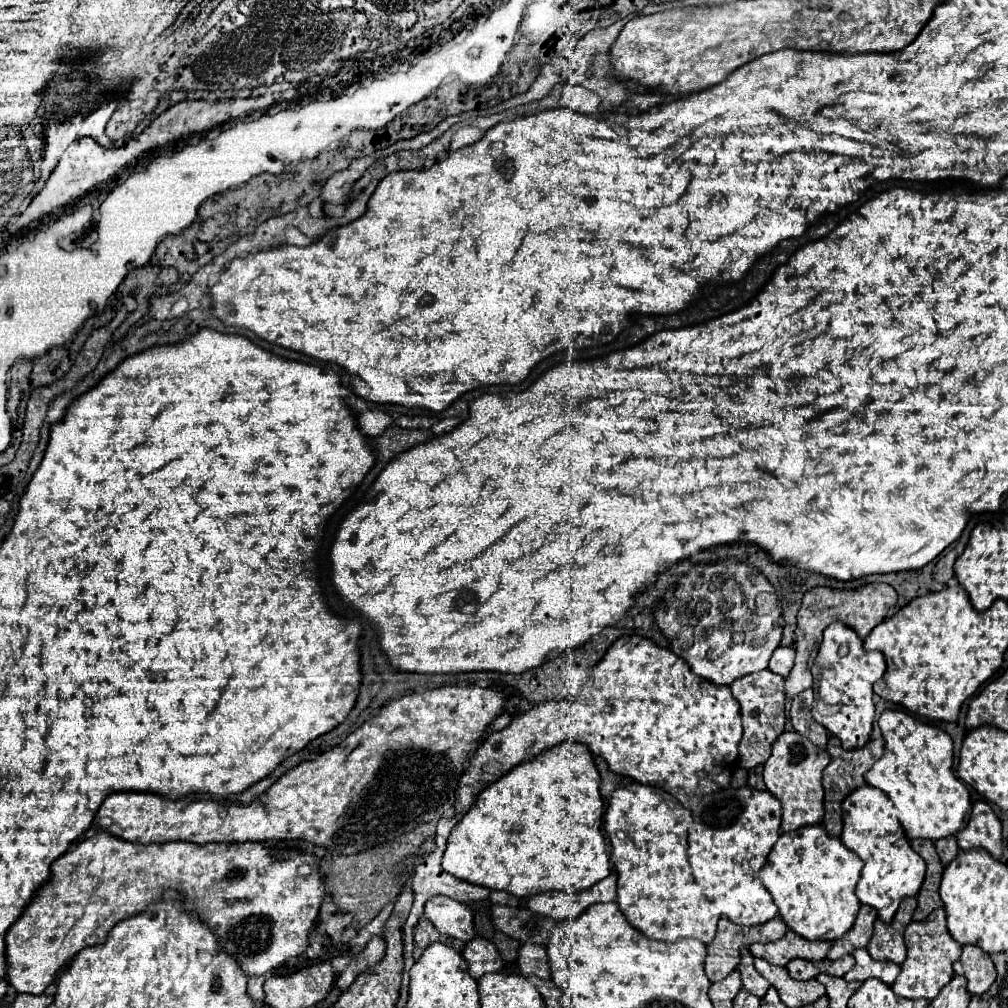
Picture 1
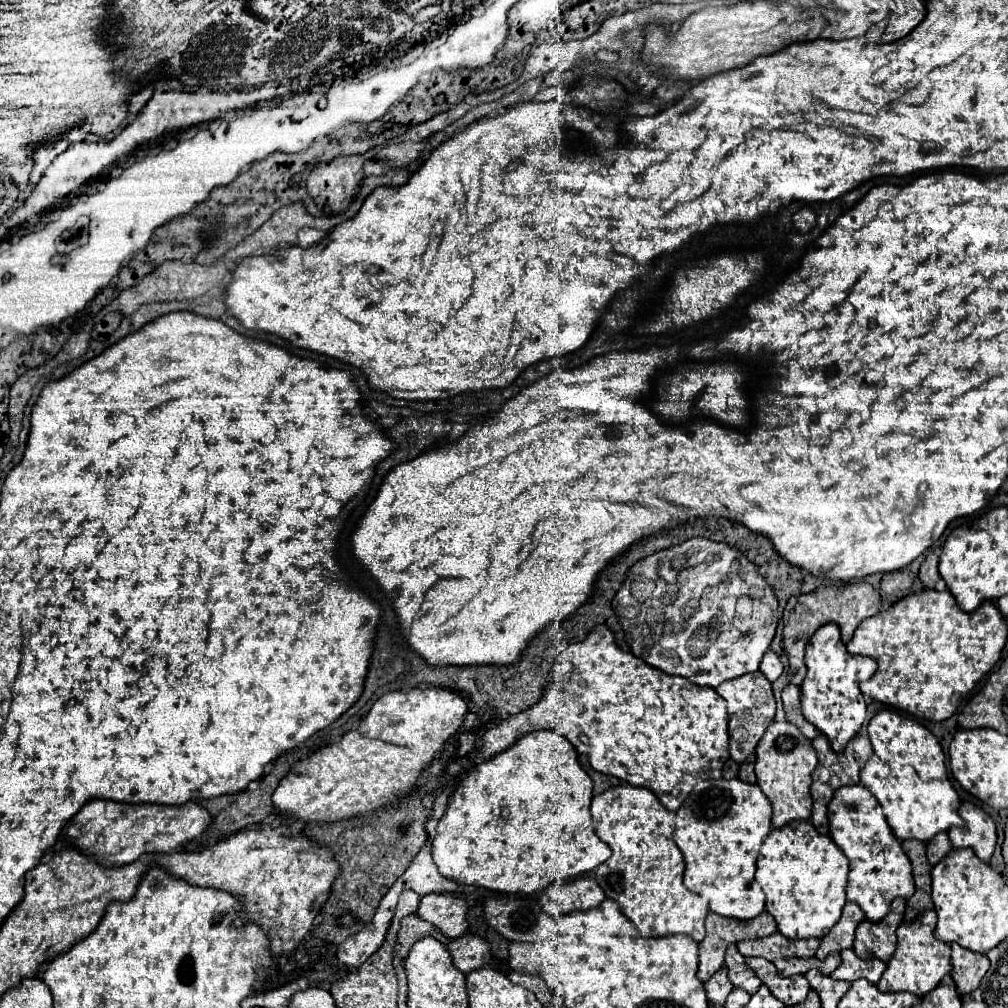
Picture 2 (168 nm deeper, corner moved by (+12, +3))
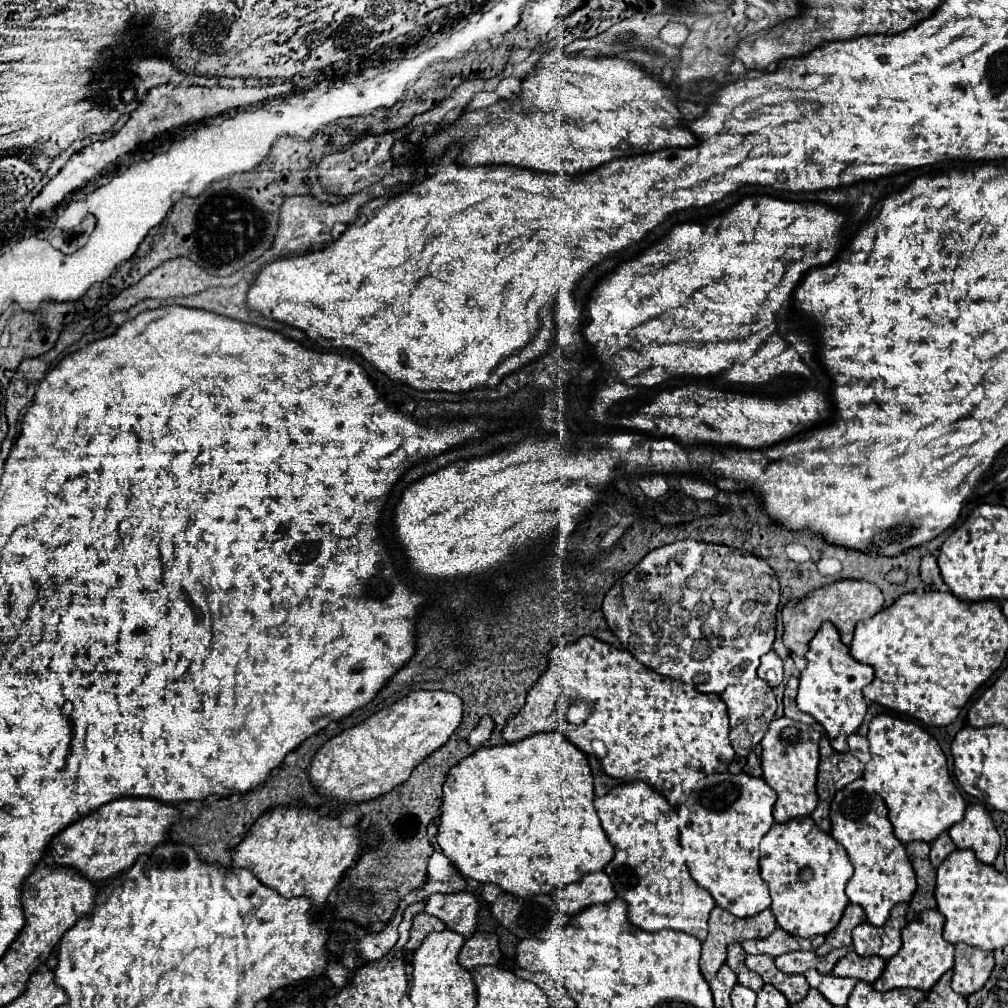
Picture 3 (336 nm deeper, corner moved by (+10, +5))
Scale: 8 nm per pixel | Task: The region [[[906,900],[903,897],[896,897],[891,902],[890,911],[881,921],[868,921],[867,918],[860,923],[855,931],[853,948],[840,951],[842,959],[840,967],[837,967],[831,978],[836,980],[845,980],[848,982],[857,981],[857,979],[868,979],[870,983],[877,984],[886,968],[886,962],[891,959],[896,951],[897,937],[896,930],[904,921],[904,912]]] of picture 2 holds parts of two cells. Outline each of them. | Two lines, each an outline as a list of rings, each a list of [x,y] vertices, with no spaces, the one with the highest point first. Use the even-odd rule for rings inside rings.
[[[896,897],[891,902],[890,911],[881,921],[868,921],[867,918],[860,923],[855,931],[853,952],[862,959],[881,959],[889,961],[896,951],[896,930],[904,921],[906,900]]]
[[[853,948],[840,951],[842,959],[840,967],[837,967],[831,978],[836,980],[845,980],[848,982],[857,981],[857,979],[868,979],[870,983],[877,984],[886,968],[886,961],[881,959],[862,959],[857,957]]]

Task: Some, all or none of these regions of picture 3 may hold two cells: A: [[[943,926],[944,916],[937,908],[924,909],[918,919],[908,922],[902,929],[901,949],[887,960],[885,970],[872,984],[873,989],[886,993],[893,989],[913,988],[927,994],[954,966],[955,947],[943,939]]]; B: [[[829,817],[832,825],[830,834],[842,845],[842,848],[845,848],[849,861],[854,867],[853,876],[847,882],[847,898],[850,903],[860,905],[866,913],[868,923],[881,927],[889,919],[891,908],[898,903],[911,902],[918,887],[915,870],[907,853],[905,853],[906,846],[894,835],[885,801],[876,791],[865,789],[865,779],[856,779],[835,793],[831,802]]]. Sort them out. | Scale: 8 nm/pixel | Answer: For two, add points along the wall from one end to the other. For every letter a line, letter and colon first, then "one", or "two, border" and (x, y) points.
A: one
B: one

